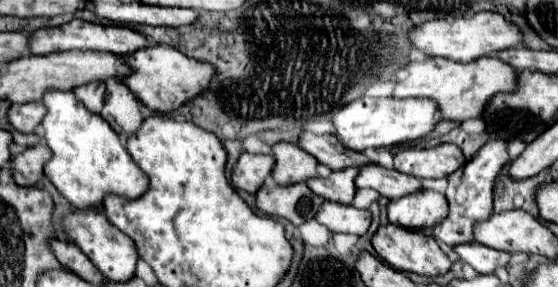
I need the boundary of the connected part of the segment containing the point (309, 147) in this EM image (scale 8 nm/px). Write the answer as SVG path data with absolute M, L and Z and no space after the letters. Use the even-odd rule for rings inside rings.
M304 131L298 143L304 151L314 155L321 164L328 165L332 171L348 169L348 167L364 167L370 159L360 151L346 149L334 135L314 135Z

